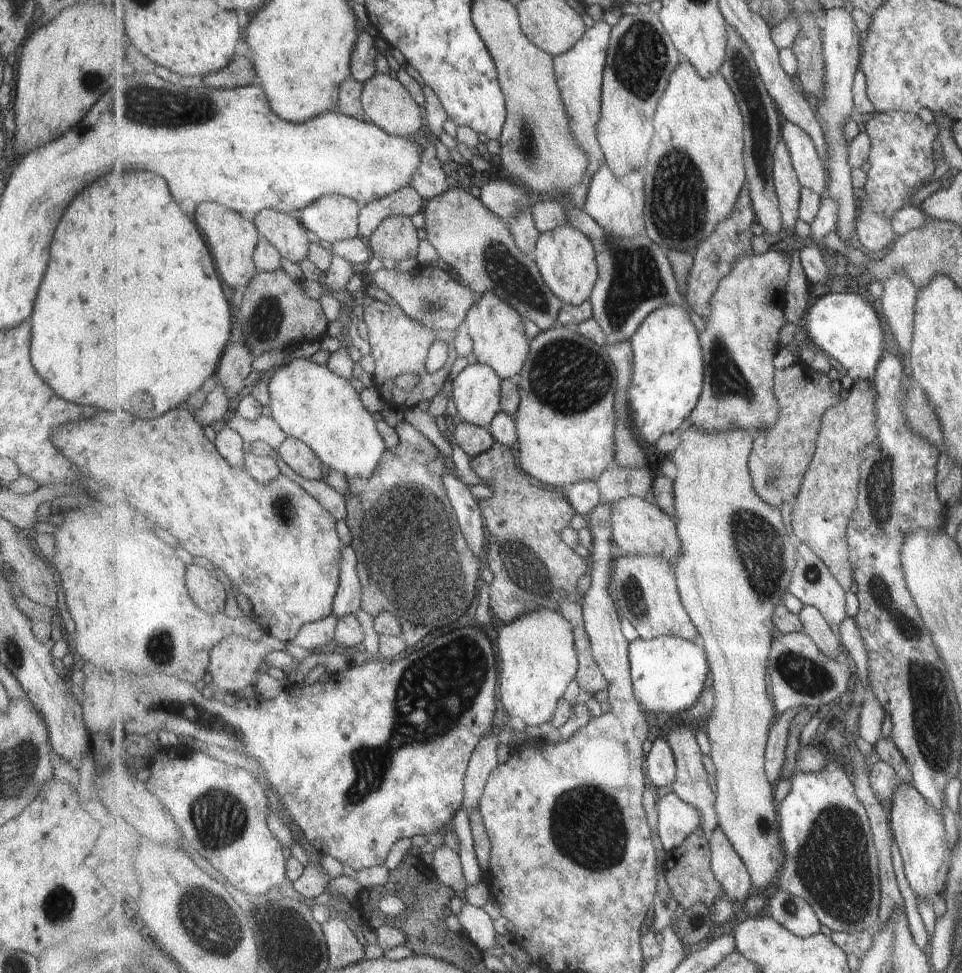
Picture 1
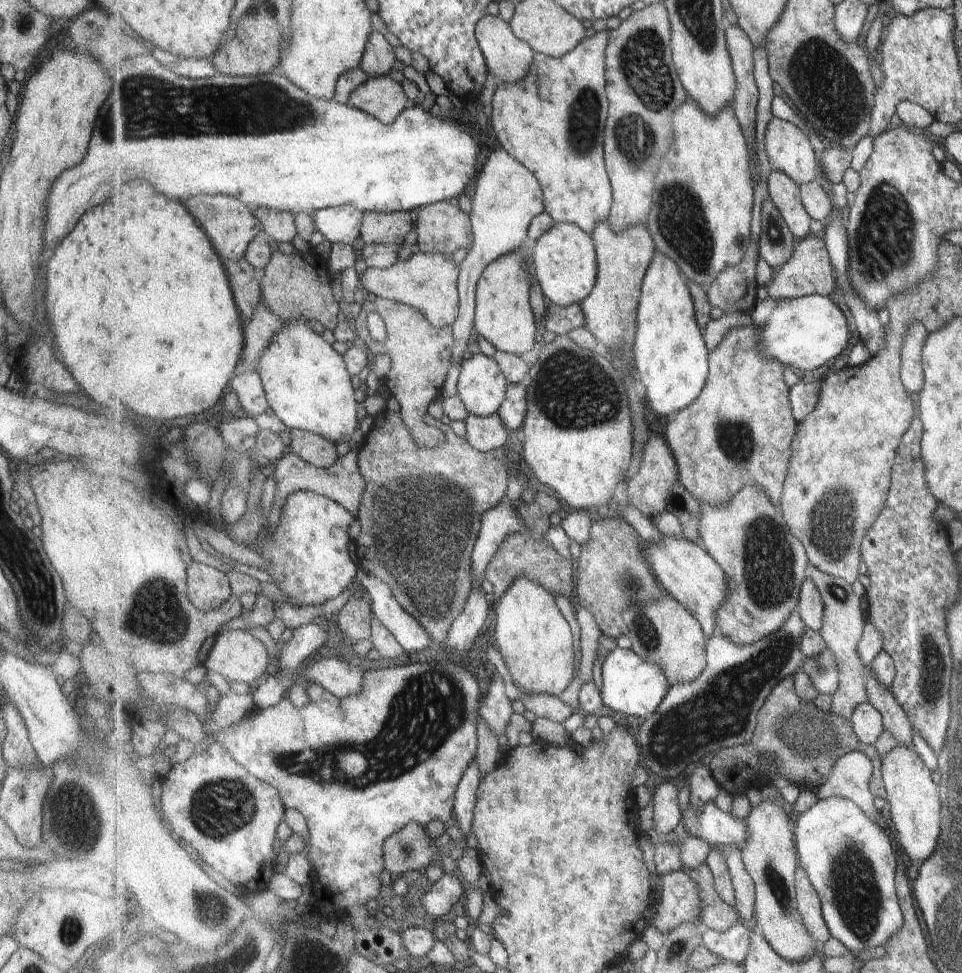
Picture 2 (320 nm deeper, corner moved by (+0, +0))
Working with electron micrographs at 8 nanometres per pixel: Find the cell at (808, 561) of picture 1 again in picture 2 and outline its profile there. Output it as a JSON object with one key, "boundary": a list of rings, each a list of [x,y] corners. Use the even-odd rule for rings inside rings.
{"boundary":[[[815,565],[809,566],[809,576],[821,591],[825,603],[824,623],[820,632],[828,648],[834,652],[839,668],[840,683],[837,692],[832,696],[831,710],[836,715],[852,720],[859,704],[867,703],[869,700],[866,689],[867,666],[858,653],[858,644],[864,635],[868,619],[864,618],[863,610],[861,610],[861,597],[853,592],[850,582],[821,572]]]}

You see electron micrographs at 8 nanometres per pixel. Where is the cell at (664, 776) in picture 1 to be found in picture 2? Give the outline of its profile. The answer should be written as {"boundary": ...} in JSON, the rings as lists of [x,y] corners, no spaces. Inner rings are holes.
{"boundary":[[[667,779],[655,787],[653,829],[661,836],[674,832],[683,821],[683,814],[679,808],[679,790],[671,781]]]}

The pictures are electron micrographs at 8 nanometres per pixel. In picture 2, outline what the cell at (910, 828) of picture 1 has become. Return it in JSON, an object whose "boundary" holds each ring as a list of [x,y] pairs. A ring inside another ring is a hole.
{"boundary":[[[898,744],[891,752],[882,756],[882,773],[891,812],[889,826],[899,835],[905,854],[916,864],[933,855],[940,834],[941,804],[938,787],[931,781],[929,771],[912,744]]]}

